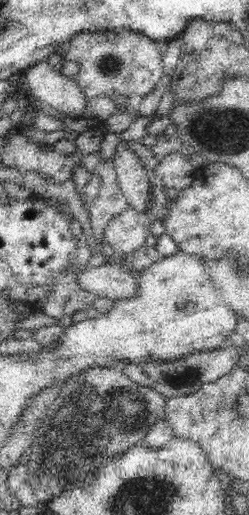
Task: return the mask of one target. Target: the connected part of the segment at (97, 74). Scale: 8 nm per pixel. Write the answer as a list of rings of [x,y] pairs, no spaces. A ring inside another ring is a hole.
[[[123,29],[123,31],[83,31],[83,33],[75,34],[66,45],[66,53],[62,58],[62,66],[64,62],[74,61],[81,64],[81,69],[74,77],[74,81],[81,89],[83,96],[87,99],[91,97],[109,96],[114,93],[123,97],[141,96],[145,97],[147,93],[151,93],[156,89],[157,83],[164,74],[164,64],[161,61],[161,45],[149,37],[144,37],[141,33],[135,33],[131,29]]]

